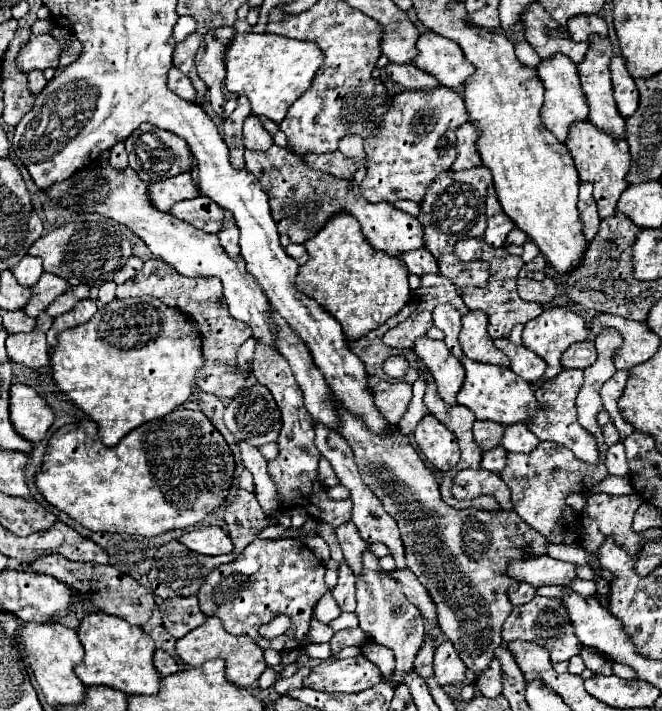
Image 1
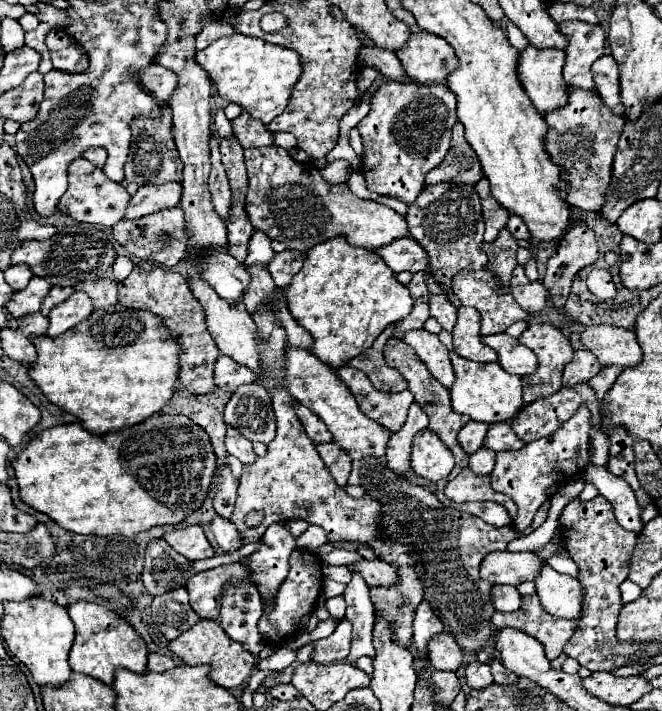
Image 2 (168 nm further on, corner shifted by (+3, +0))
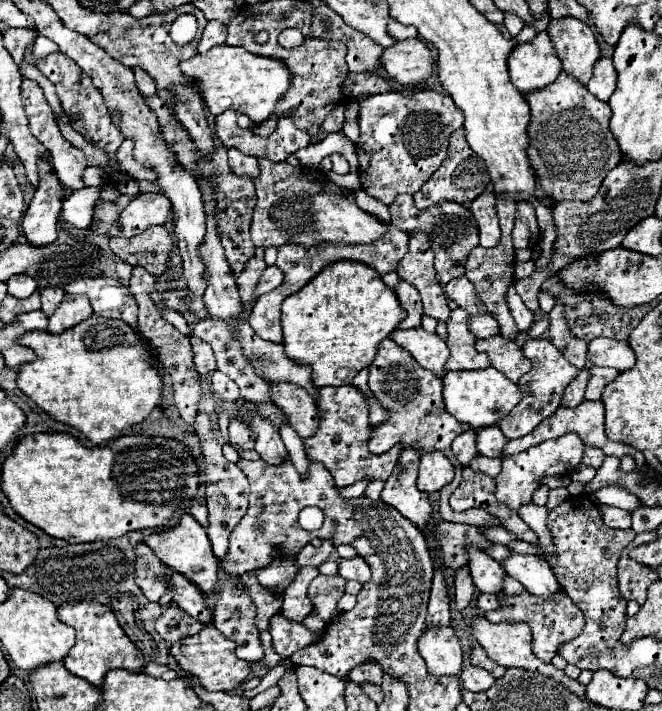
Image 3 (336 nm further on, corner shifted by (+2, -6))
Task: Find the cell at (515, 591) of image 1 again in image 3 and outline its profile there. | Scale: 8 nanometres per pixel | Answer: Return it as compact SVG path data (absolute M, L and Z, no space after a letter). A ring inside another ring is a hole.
M480 594L478 596L478 600L476 600L476 608L480 608L480 610L494 610L494 608L498 608L500 604L498 604L498 596L496 594Z

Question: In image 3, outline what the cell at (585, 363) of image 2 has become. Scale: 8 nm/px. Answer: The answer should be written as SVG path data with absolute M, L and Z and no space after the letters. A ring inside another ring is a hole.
M588 368L580 370L578 376L568 384L568 388L564 390L564 398L562 398L562 404L566 408L576 408L576 404L580 404L584 400L584 390L586 390L586 382L590 378L590 372Z

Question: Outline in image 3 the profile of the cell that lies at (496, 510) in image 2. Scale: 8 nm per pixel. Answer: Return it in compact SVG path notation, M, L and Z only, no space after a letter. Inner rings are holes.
M386 338L380 342L378 346L378 354L374 358L374 362L370 364L370 378L368 378L368 386L372 390L372 394L376 396L376 400L380 402L380 406L384 406L384 410L390 412L388 420L382 422L380 426L376 426L370 434L370 450L372 454L384 454L388 452L394 444L402 444L404 448L416 448L418 452L434 452L440 450L454 466L454 480L450 482L450 486L444 486L440 490L440 516L442 520L448 522L464 522L464 524L474 524L474 526L498 526L498 518L490 516L488 512L481 508L471 508L464 512L454 512L448 506L448 498L454 492L454 488L458 486L458 480L462 476L462 466L456 460L456 456L450 450L452 440L470 430L468 424L458 422L456 418L448 416L448 412L442 408L442 380L440 376L432 374L430 370L424 370L404 348L400 348L392 338Z

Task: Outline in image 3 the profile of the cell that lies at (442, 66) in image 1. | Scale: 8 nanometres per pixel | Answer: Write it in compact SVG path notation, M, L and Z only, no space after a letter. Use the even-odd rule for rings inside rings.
M408 38L392 44L380 56L382 68L402 86L414 86L430 78L434 70L432 50L420 38Z

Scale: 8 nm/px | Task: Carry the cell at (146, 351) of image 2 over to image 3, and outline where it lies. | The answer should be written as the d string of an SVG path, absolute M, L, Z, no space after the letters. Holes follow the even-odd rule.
M90 316L58 336L26 332L20 344L34 350L36 360L20 366L18 388L52 420L76 428L96 446L140 424L160 404L162 374L150 366L146 342L120 320Z

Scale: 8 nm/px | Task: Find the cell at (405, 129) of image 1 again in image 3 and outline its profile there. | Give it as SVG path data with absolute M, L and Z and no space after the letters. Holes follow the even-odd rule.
M422 90L412 96L384 92L360 102L358 124L360 140L356 144L356 154L362 190L382 204L390 204L398 194L416 194L424 182L428 182L444 162L448 138L454 130L462 128L464 114L450 96L434 90Z

